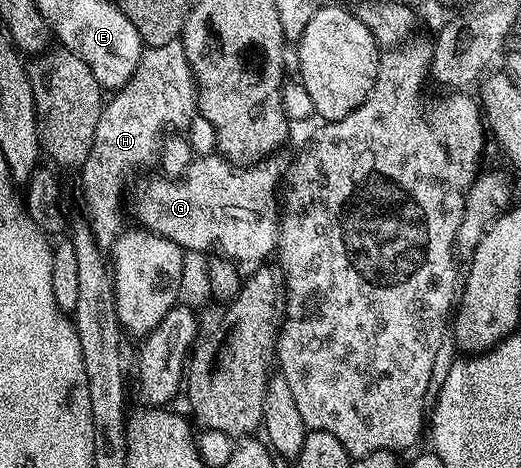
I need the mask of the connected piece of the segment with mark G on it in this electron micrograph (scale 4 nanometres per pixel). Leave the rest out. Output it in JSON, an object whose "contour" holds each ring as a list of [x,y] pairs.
{"contour":[[[213,153],[201,161],[194,161],[180,181],[167,177],[159,178],[150,179],[138,188],[133,188],[134,215],[138,218],[135,220],[146,230],[155,231],[157,235],[170,239],[186,253],[206,251],[209,247],[215,247],[222,254],[219,256],[238,265],[258,265],[269,260],[266,259],[269,255],[271,258],[275,254],[280,222],[280,184],[284,179],[284,163],[282,167],[278,157],[261,159],[253,165],[239,165]]]}

